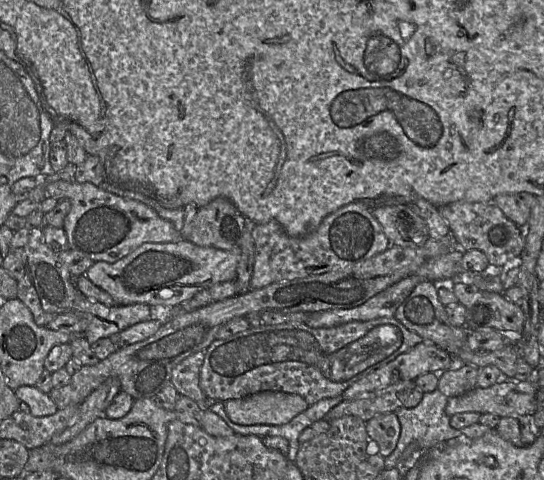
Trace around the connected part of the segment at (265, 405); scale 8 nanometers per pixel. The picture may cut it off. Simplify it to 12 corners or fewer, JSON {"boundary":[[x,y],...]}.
{"boundary":[[263,391],[224,405],[240,425],[285,424],[309,407]]}

